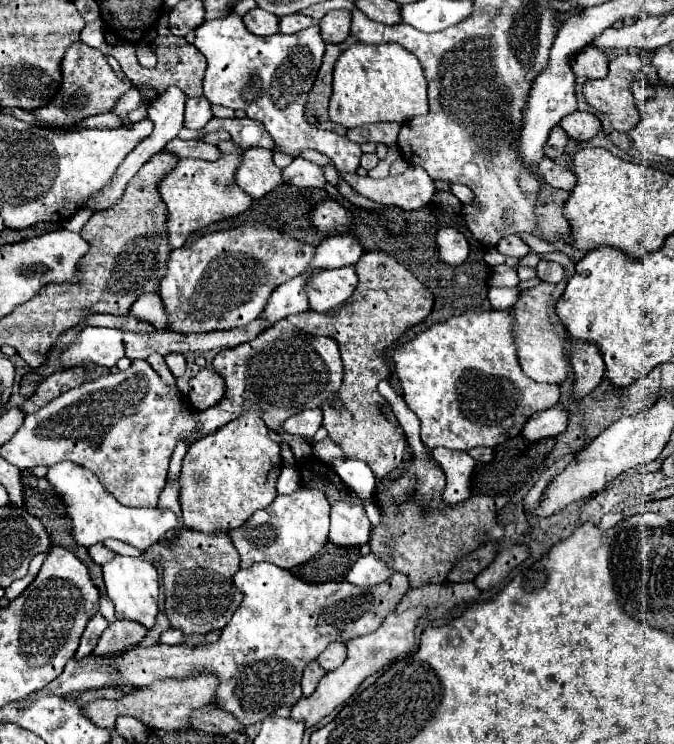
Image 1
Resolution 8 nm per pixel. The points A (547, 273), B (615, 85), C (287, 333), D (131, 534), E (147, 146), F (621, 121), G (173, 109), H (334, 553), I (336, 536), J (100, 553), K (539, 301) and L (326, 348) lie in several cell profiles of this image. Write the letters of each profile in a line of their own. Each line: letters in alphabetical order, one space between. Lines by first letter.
A
B F
C L
D
E G
H
I
J
K

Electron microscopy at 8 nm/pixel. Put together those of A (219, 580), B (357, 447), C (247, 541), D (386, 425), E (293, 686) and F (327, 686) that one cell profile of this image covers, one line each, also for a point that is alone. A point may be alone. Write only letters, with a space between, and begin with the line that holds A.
A
B D
C
E
F

